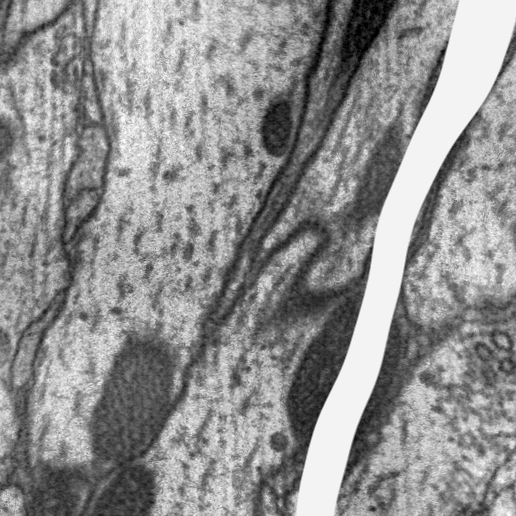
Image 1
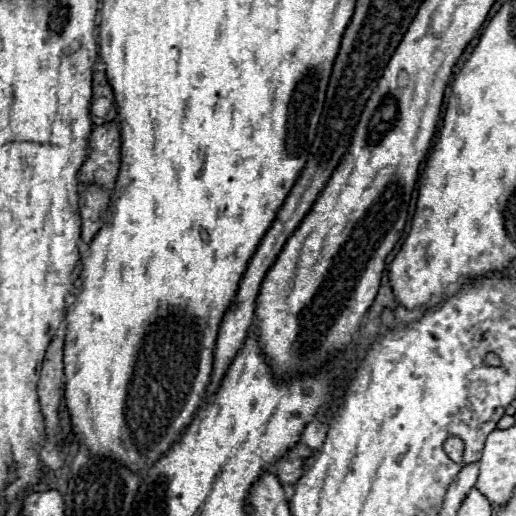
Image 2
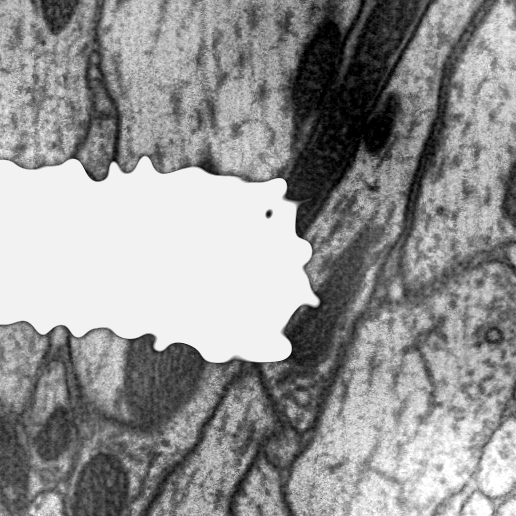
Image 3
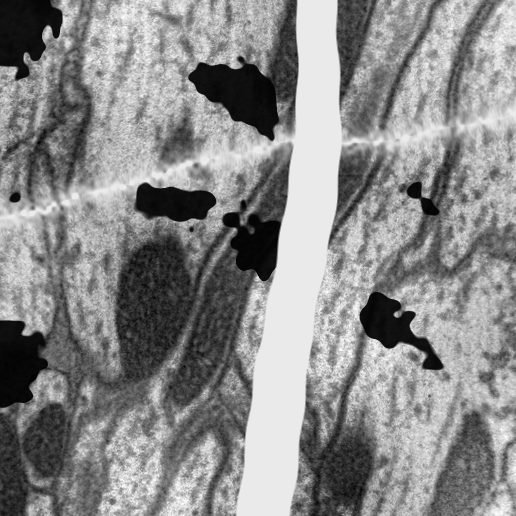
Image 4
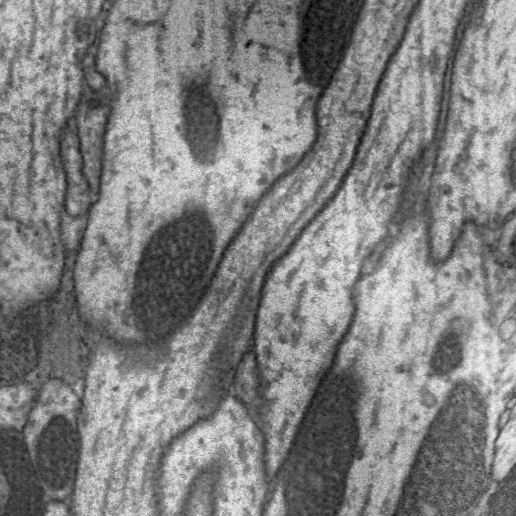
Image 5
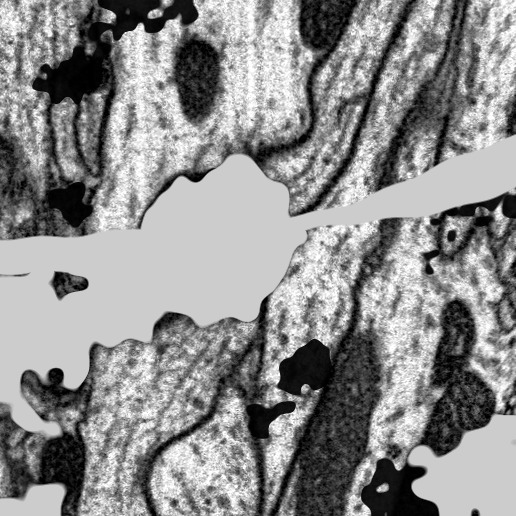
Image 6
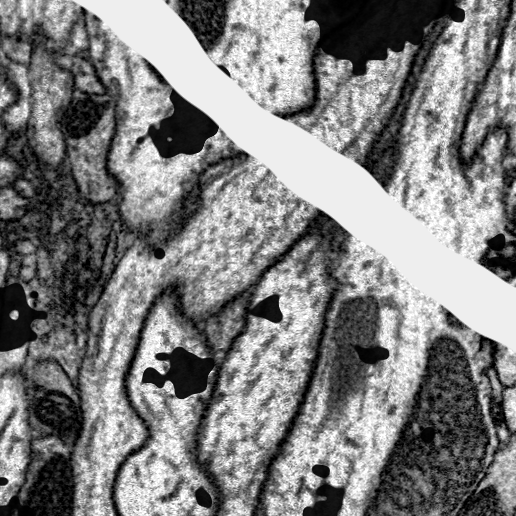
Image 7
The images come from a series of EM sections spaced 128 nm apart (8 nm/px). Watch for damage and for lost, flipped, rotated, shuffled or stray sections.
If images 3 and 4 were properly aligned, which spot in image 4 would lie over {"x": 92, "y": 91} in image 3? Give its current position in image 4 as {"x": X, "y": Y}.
{"x": 69, "y": 92}

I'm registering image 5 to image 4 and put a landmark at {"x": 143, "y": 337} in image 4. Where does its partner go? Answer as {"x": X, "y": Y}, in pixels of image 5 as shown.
{"x": 156, "y": 342}

